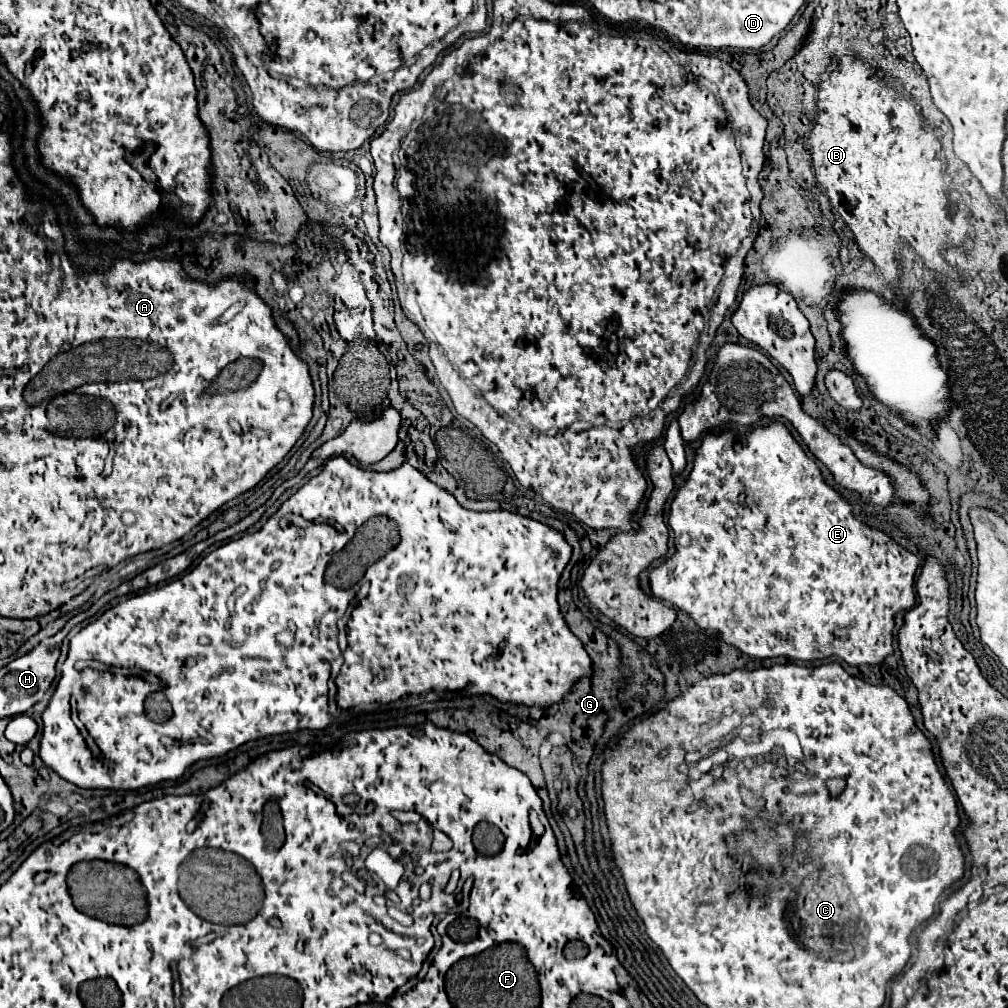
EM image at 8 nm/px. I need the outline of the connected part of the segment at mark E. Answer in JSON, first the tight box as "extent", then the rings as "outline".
{"extent":[650,422,920,666],"outline":[[[772,422],[768,428],[754,428],[752,432],[744,434],[740,442],[738,436],[732,432],[708,434],[696,452],[694,468],[688,476],[688,482],[680,486],[670,506],[670,526],[674,530],[676,554],[668,558],[664,564],[660,564],[656,570],[652,570],[650,574],[652,594],[658,600],[670,602],[672,606],[690,614],[700,628],[722,632],[728,644],[736,646],[740,652],[754,658],[786,656],[796,660],[820,660],[828,656],[838,656],[852,666],[878,664],[888,654],[892,654],[894,614],[914,606],[914,574],[920,566],[920,558],[900,548],[882,530],[866,526],[858,514],[852,514],[852,506],[832,486],[824,482],[816,462],[804,454],[800,444],[794,440],[794,436],[782,422]]]}

